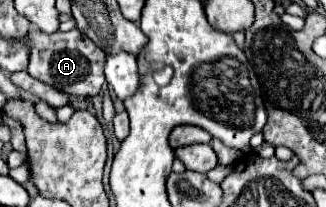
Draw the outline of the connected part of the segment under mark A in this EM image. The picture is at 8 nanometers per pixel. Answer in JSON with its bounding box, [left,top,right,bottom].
[27,29,105,97]

